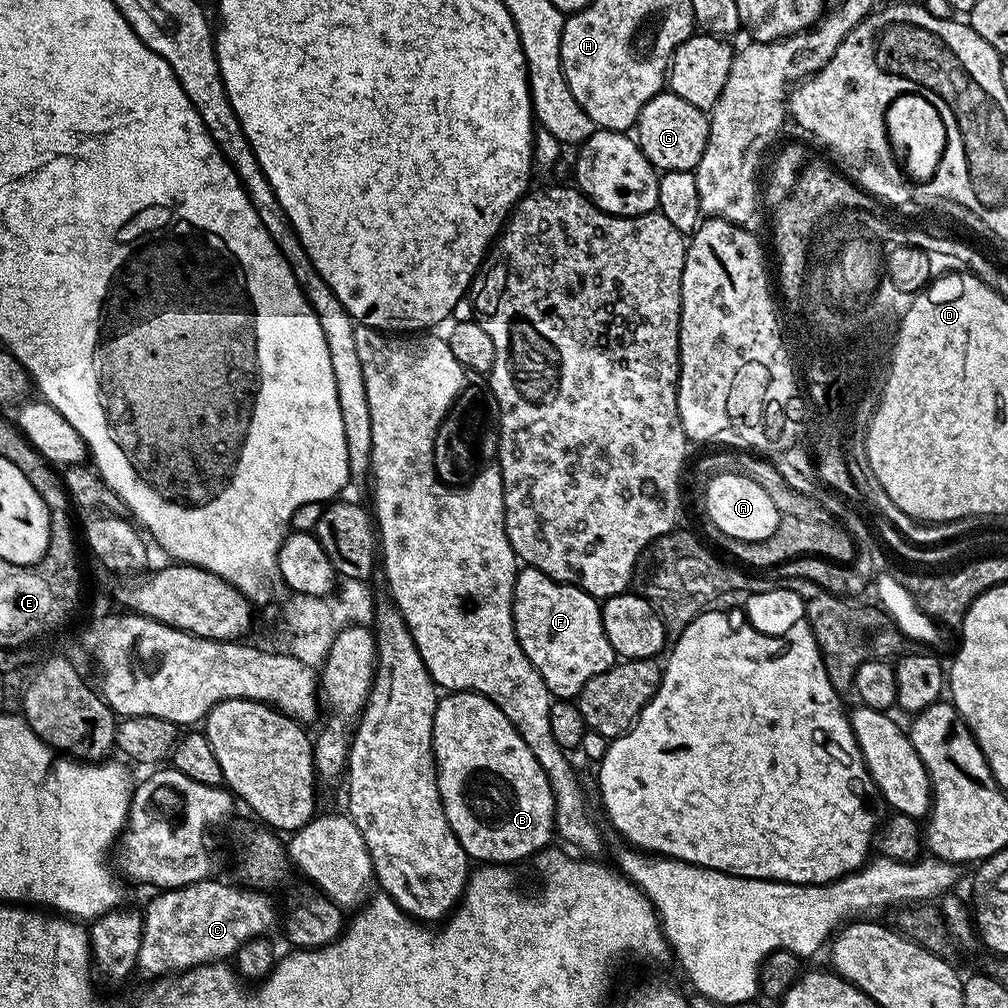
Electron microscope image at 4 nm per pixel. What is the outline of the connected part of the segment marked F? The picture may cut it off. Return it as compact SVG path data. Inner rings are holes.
M521 567L516 573L516 585L512 591L512 621L518 642L530 658L534 670L542 674L542 682L546 682L548 691L556 698L575 698L579 696L582 686L590 682L598 674L610 670L617 663L618 657L606 638L606 630L602 626L601 605L597 597L576 588L572 584L560 584L537 568Z

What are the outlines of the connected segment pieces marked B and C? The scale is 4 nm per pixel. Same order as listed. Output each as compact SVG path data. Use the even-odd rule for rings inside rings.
M449 691L447 694L441 695L436 701L432 753L436 759L436 781L438 782L444 813L458 838L458 842L464 847L464 853L473 861L480 860L476 862L483 862L485 865L512 866L515 865L515 860L524 860L527 856L528 859L535 857L537 852L544 851L553 843L556 827L556 807L554 806L554 794L548 781L548 775L544 773L542 766L538 766L538 758L534 758L534 754L530 754L530 746L526 746L526 742L522 742L522 738L510 722L510 718L506 718L506 714L502 714L502 710L498 710L498 706L494 706L494 702L490 702L485 696L480 696L476 692Z
M209 878L202 882L190 882L190 886L182 886L181 888L166 888L155 893L156 897L148 904L148 909L143 909L144 929L142 930L142 946L138 950L138 958L136 963L139 971L145 972L148 978L159 978L169 974L179 974L187 972L190 968L196 968L199 964L215 964L217 962L227 961L229 958L235 957L238 946L242 946L246 942L250 942L255 936L264 936L276 924L276 908L272 905L272 900L267 891L257 890L247 886L241 886L239 883L223 884L217 878Z

